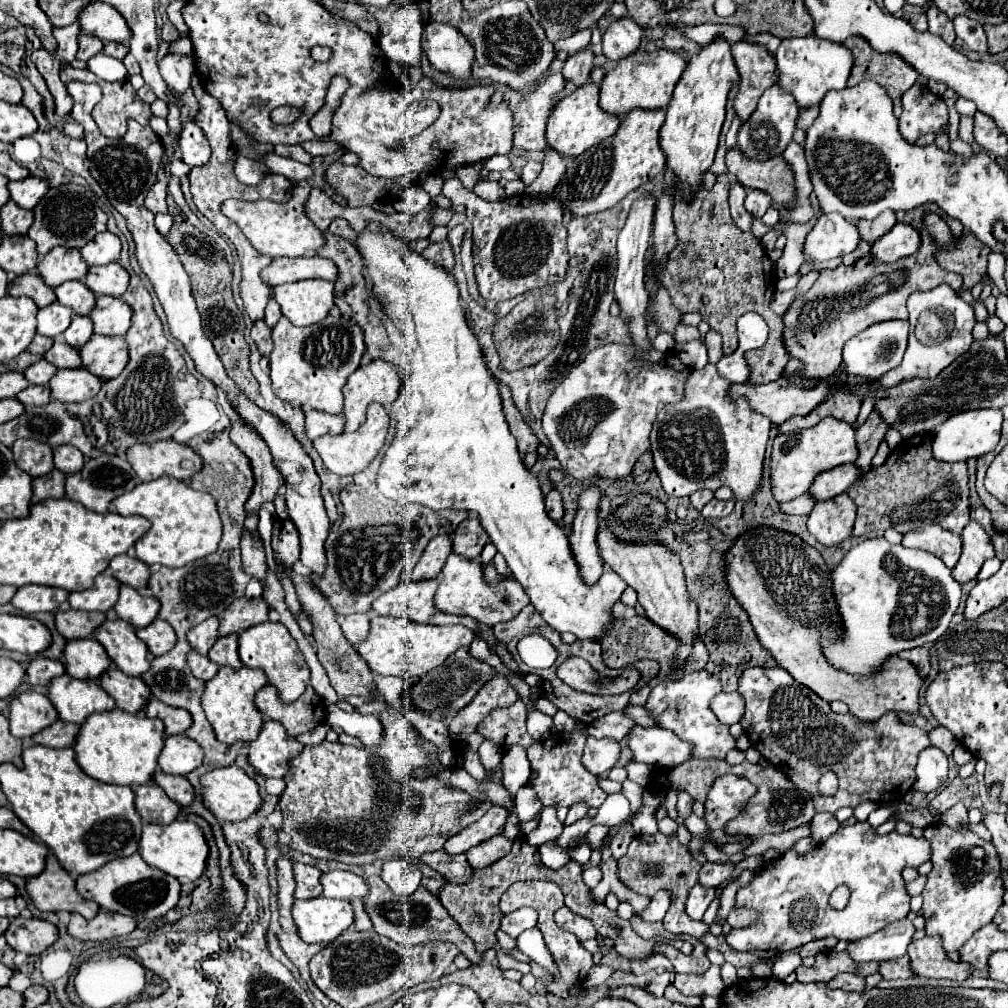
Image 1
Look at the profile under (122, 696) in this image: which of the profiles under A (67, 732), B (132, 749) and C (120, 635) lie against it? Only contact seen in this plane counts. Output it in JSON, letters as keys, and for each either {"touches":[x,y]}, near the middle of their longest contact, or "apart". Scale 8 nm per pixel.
{"A":"apart","B":{"touches":[127,711]},"C":{"touches":[125,673]}}

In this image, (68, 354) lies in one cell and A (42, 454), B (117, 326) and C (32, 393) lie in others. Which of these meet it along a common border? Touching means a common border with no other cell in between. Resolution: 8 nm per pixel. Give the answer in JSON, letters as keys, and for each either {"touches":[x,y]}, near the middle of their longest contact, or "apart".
{"A":"apart","B":"apart","C":"apart"}

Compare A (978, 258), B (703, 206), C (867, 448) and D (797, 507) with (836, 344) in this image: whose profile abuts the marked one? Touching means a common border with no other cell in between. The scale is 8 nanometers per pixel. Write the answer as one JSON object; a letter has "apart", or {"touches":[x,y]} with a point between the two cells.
{"A":{"touches":[949,271]},"B":{"touches":[782,338]},"C":"apart","D":"apart"}

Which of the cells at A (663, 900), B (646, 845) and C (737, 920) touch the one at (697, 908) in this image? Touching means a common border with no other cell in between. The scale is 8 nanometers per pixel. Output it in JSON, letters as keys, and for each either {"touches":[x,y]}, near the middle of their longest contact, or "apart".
{"A":"apart","B":{"touches":[684,906]},"C":"apart"}

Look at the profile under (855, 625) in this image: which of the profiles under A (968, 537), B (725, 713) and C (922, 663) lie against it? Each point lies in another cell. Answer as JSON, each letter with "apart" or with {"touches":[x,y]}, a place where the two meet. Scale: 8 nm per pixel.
{"A":{"touches":[953,578]},"B":"apart","C":{"touches":[913,648]}}

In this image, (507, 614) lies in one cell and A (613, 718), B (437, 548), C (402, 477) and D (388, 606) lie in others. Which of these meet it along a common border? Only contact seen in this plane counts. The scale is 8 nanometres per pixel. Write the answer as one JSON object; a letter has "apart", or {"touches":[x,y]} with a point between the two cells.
{"A":"apart","B":{"touches":[443,565]},"C":{"touches":[523,588]},"D":{"touches":[444,611]}}

